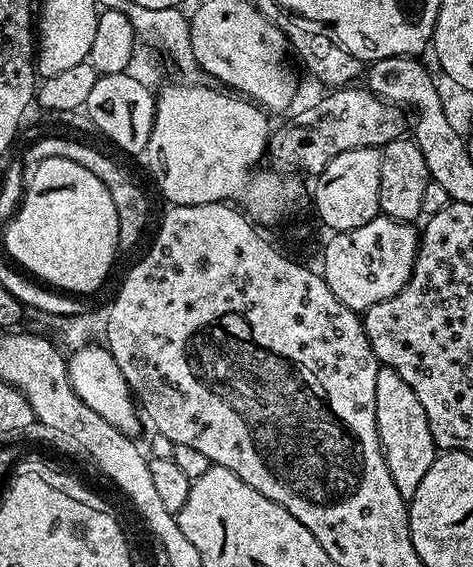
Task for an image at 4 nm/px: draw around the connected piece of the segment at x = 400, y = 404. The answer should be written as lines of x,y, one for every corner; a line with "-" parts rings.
384,366
378,367
375,378
375,414
381,449
391,470
391,478
401,496
411,497
415,490
419,490
423,474
431,470
433,461
439,455
439,449
433,440
427,414
419,398
415,396
415,390
411,390
411,386
407,386
407,382
401,380
395,370

